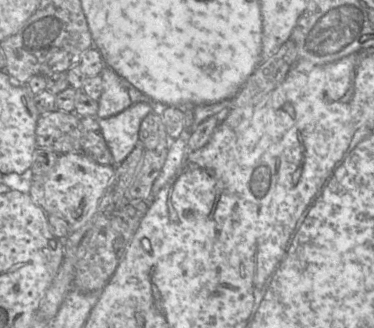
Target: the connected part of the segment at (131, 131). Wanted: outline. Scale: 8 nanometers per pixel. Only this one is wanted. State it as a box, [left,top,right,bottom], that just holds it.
[98,101,161,167]

